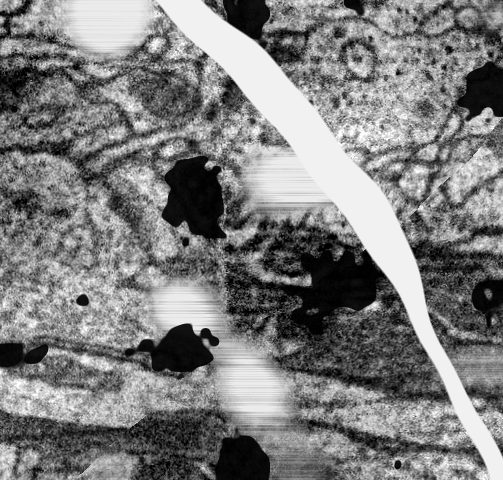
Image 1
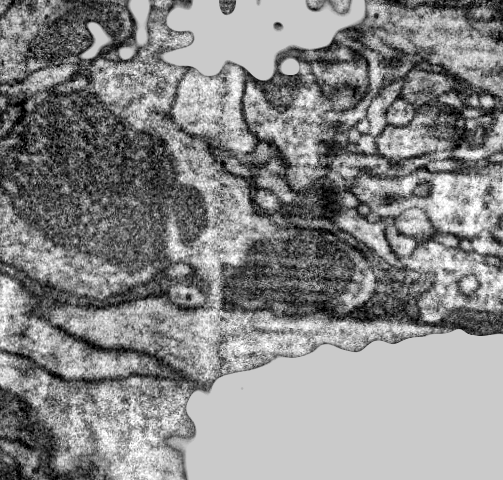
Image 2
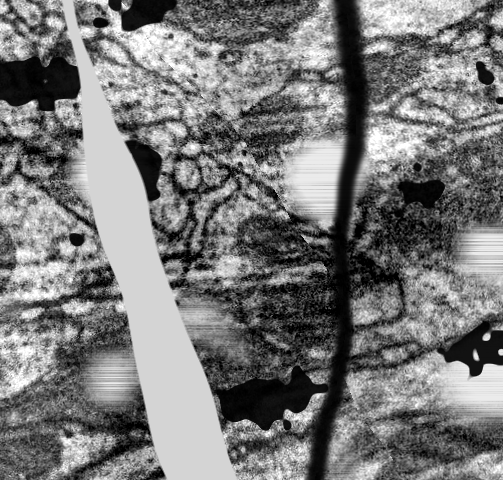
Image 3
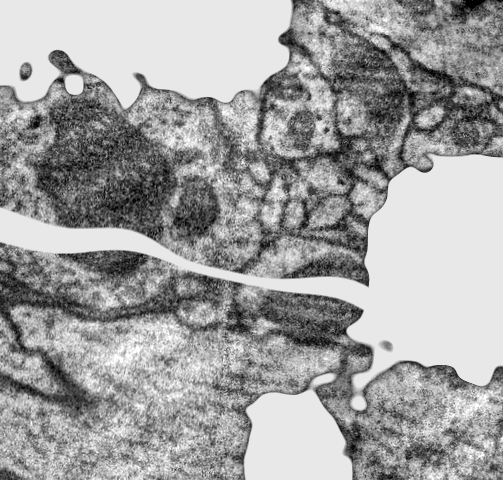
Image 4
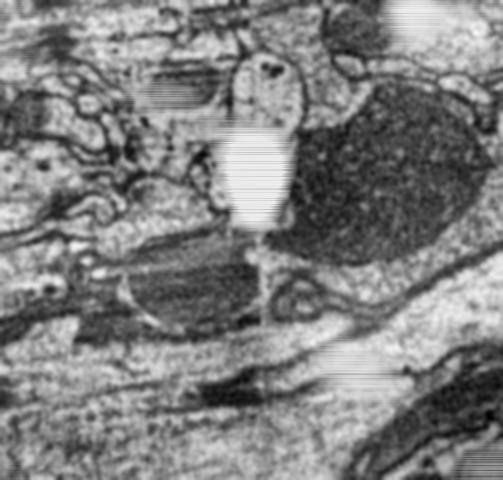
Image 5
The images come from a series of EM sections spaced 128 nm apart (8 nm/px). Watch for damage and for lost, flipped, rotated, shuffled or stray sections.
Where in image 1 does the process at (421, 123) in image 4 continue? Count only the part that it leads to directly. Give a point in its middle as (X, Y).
(415, 181)

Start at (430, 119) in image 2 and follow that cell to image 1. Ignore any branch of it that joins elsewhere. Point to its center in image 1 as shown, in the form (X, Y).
(477, 163)

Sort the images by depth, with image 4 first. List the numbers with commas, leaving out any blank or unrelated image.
4, 2, 5, 3, 1

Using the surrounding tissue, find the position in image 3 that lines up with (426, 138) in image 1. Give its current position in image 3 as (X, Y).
(179, 161)

